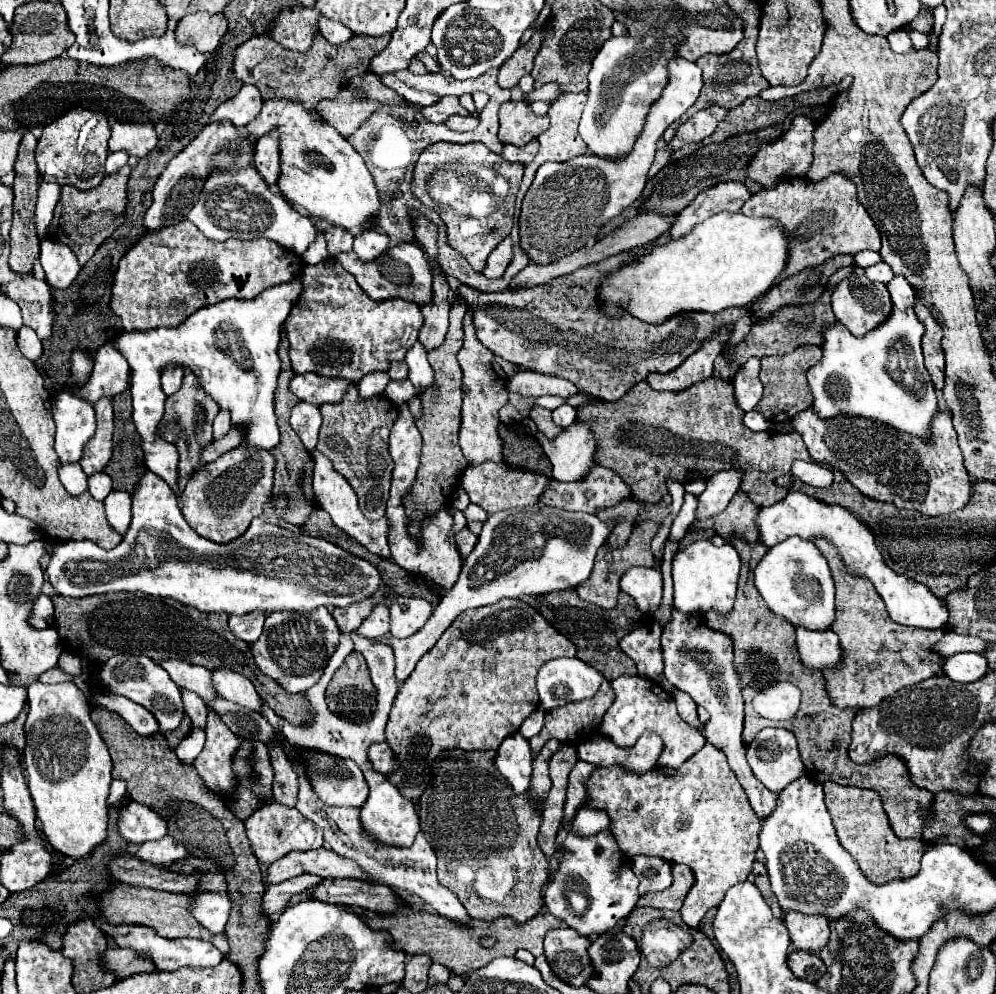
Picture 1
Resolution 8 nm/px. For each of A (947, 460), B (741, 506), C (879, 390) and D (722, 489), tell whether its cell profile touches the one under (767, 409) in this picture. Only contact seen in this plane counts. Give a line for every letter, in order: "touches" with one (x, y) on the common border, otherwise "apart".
A: touches (800, 411)
B: apart
C: touches (807, 378)
D: apart

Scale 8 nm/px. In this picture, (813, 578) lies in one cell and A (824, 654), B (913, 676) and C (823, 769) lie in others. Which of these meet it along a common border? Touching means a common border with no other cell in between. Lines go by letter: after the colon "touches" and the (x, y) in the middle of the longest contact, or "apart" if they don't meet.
A: touches (812, 629)
B: touches (832, 578)
C: touches (763, 598)

